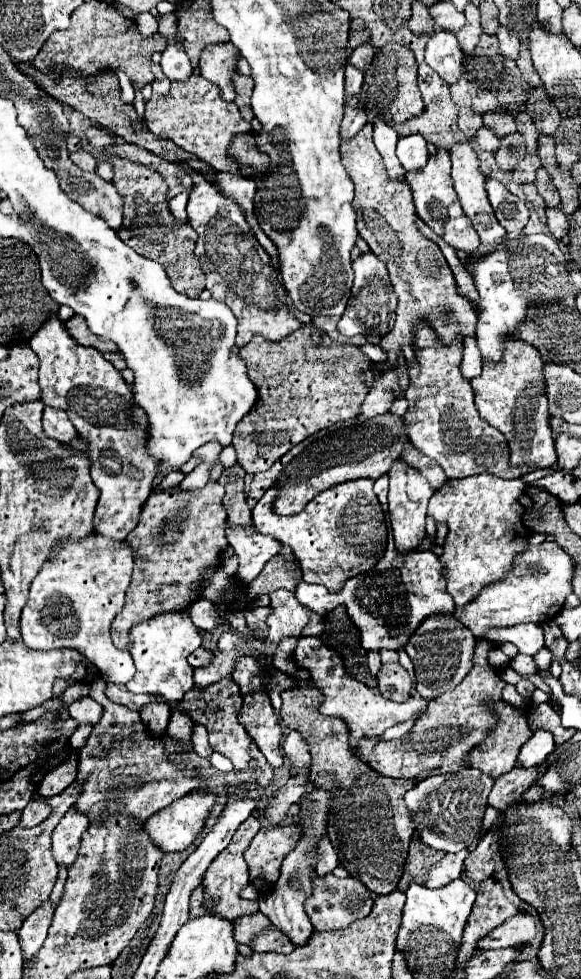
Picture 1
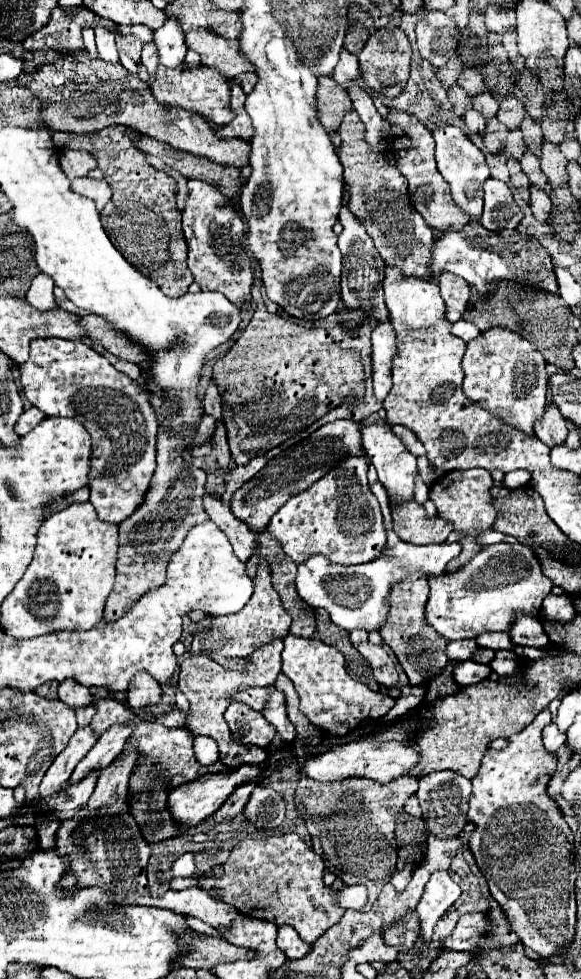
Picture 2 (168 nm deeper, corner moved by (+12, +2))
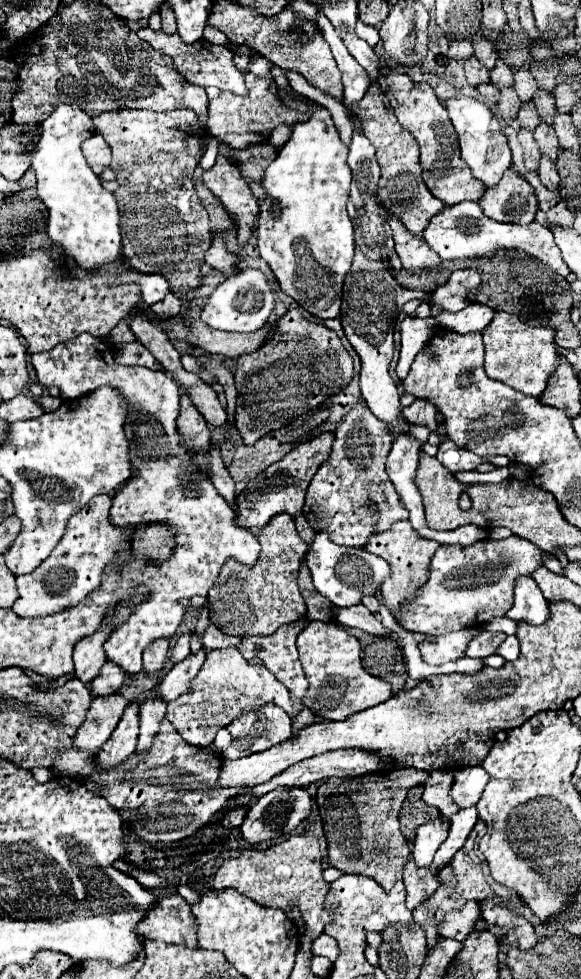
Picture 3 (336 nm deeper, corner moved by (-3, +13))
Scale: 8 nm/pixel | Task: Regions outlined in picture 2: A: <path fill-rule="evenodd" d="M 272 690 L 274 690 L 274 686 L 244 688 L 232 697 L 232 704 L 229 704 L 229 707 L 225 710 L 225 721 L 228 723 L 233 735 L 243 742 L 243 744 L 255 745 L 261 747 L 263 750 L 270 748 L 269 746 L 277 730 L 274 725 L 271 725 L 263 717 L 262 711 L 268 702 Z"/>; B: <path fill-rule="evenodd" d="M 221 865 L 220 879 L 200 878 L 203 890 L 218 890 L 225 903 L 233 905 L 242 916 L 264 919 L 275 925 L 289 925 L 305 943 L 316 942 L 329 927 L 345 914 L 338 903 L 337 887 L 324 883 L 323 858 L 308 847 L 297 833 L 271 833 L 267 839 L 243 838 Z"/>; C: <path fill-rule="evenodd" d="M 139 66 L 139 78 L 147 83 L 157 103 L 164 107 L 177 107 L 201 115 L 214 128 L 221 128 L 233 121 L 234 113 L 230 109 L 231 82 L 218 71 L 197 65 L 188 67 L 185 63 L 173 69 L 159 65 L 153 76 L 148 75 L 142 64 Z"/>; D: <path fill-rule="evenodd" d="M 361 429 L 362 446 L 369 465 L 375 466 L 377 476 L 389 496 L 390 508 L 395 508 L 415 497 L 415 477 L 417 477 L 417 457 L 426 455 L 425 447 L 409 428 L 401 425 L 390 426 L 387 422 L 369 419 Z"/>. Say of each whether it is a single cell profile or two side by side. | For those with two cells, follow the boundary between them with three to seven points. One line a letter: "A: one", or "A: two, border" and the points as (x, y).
A: two, border (232, 702), (235, 700), (242, 701), (261, 712)
B: one
C: one
D: two, border (391, 426), (390, 430), (416, 458)

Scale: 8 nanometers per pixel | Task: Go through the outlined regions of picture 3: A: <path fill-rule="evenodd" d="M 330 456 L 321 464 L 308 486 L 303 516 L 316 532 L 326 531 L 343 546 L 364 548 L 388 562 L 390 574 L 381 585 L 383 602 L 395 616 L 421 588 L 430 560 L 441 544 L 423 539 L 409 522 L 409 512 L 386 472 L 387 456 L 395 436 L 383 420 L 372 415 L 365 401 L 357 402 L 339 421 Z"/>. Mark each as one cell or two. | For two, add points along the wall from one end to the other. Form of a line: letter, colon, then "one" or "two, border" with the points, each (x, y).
A: two, border (407, 520), (398, 520), (386, 530), (376, 531), (367, 539), (363, 547)

